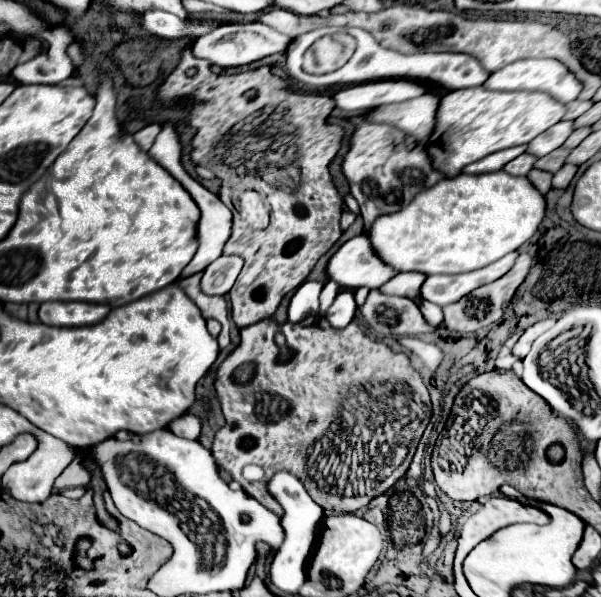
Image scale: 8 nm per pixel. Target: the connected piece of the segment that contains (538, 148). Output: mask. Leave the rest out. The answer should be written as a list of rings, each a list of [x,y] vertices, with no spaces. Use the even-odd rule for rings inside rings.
[[[557,122],[557,124],[553,124],[551,128],[547,128],[543,134],[539,134],[539,136],[535,136],[529,144],[527,144],[527,154],[533,154],[533,156],[545,156],[545,154],[549,154],[549,152],[553,152],[555,148],[559,148],[563,142],[565,142],[565,138],[569,136],[573,132],[573,122]]]

